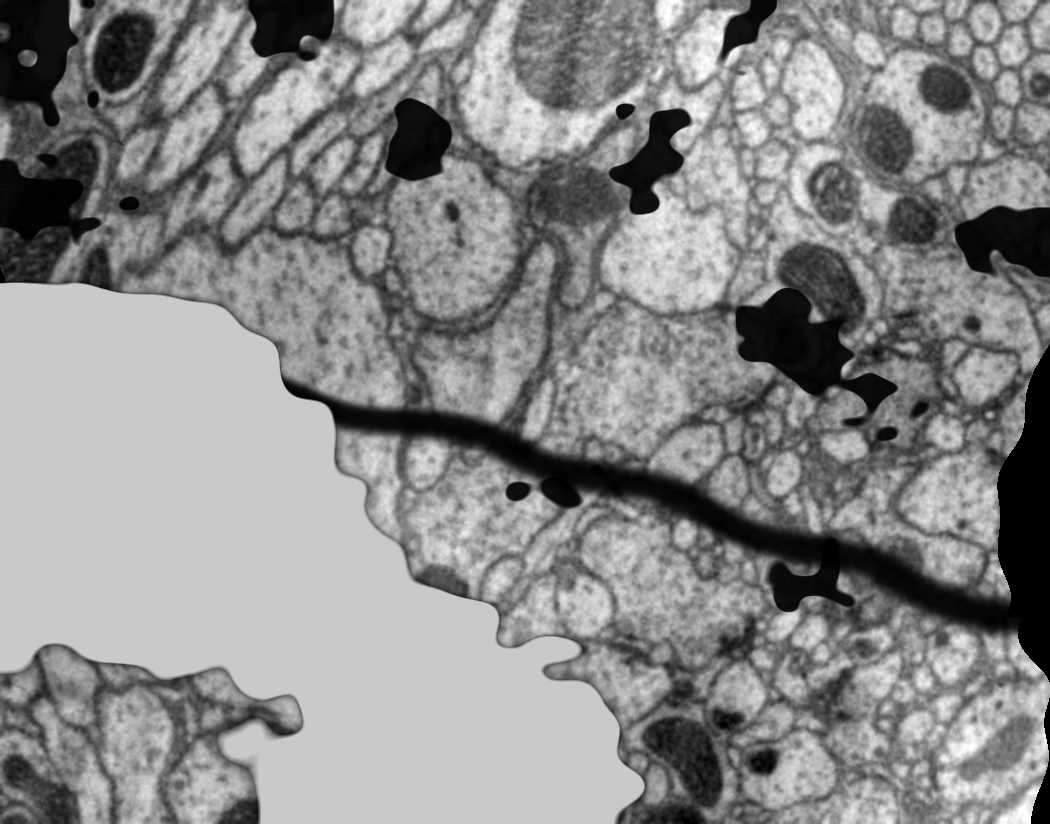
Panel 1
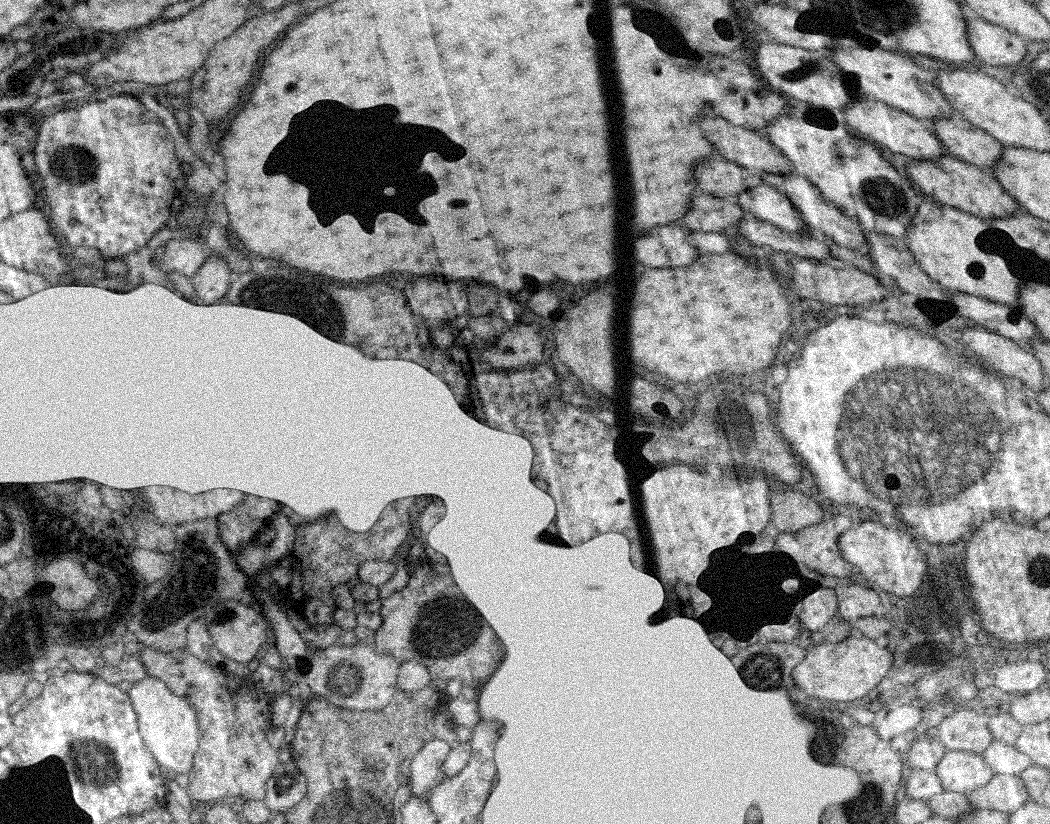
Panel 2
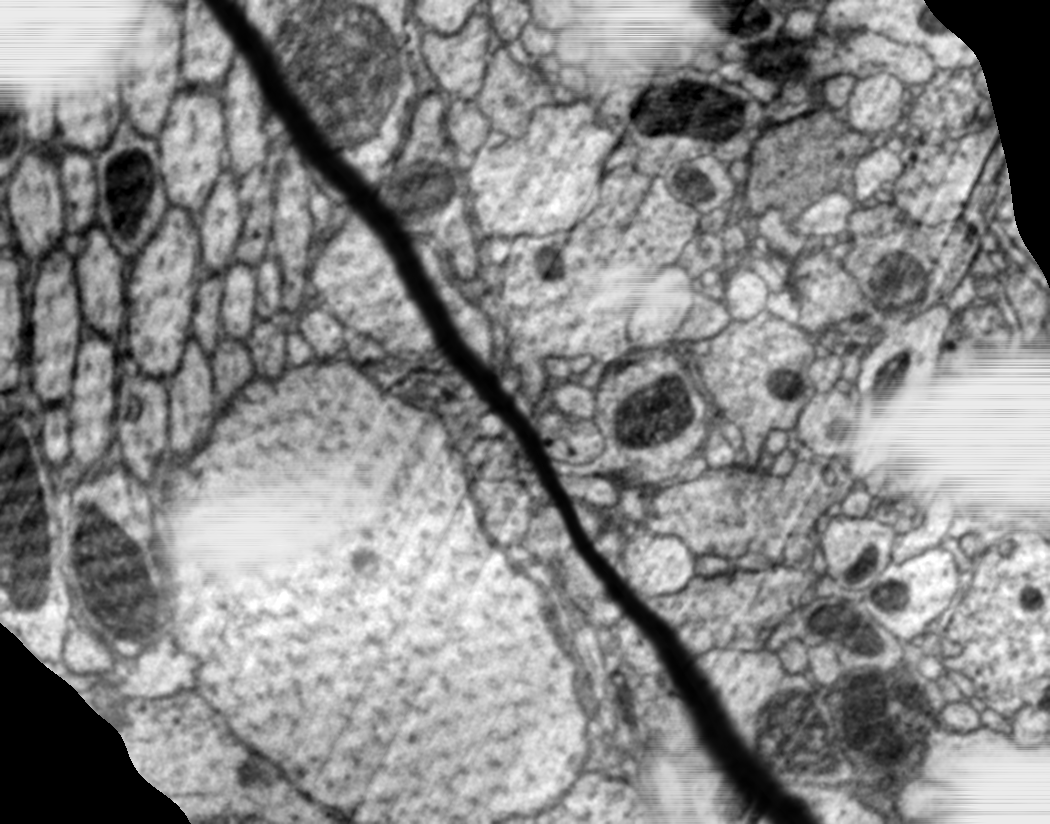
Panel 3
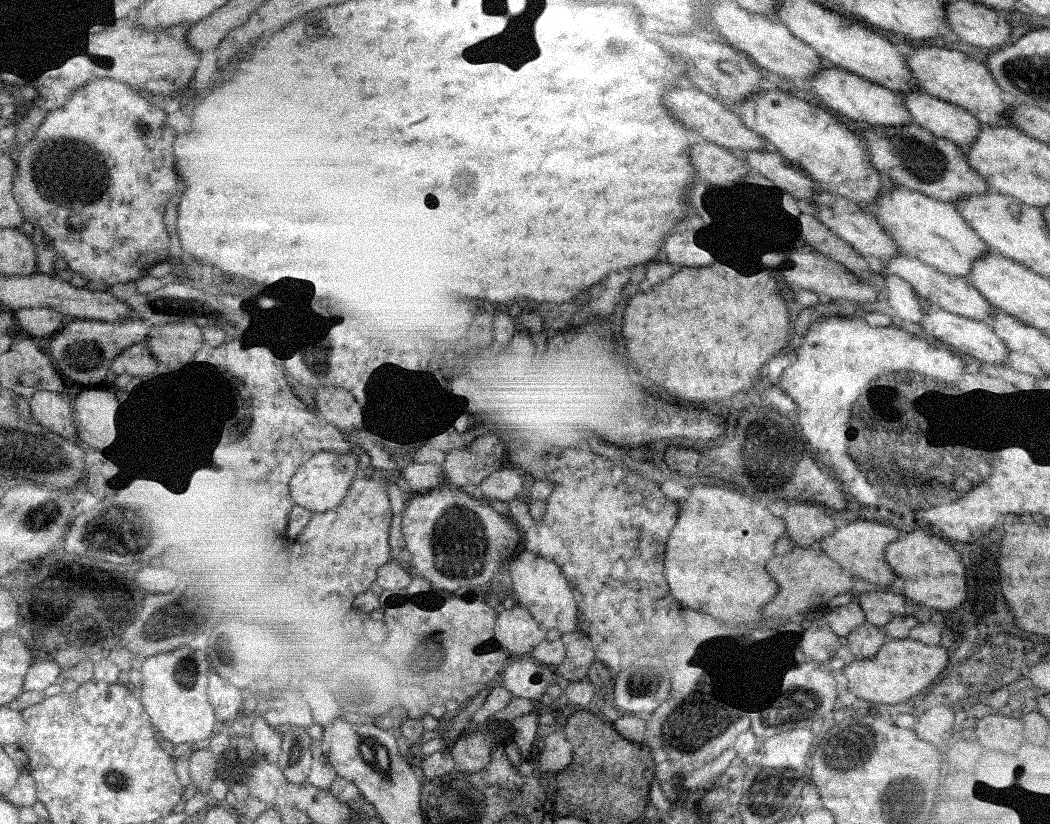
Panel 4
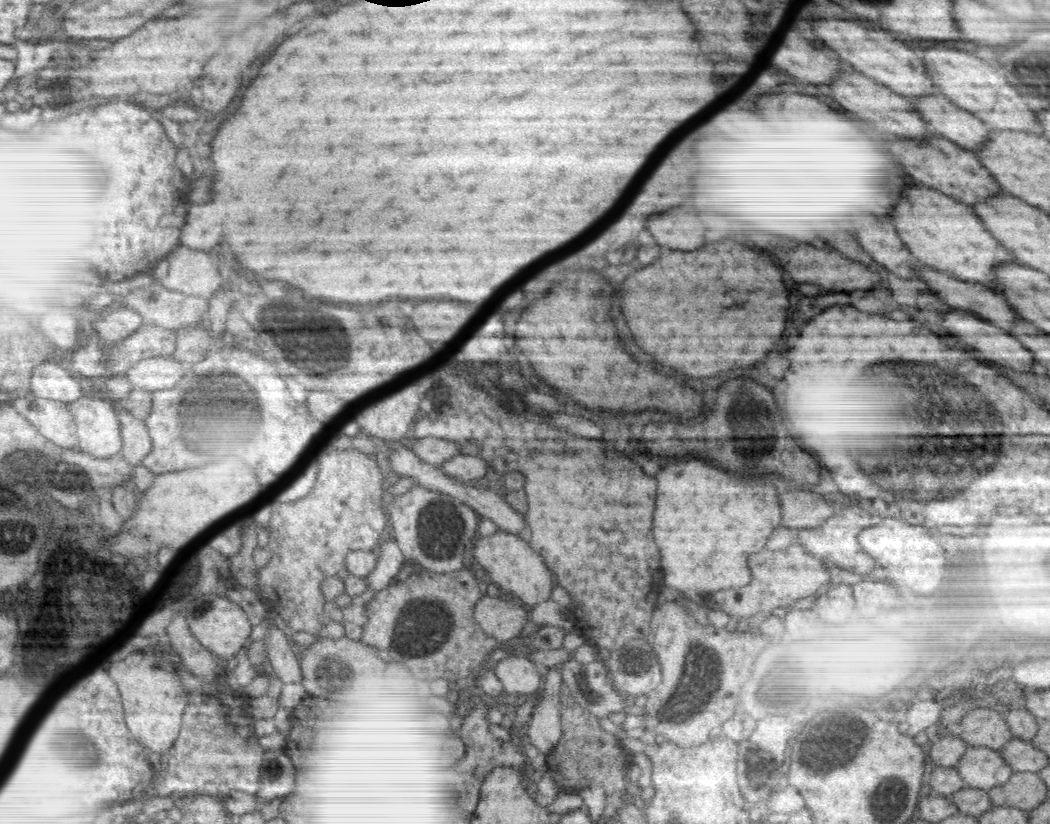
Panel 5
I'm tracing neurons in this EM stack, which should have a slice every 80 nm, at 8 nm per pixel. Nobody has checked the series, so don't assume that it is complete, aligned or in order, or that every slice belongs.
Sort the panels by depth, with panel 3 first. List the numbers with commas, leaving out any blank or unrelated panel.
3, 4, 1, 5, 2

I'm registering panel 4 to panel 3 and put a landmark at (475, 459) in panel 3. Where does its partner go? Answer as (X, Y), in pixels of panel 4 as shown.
(505, 321)

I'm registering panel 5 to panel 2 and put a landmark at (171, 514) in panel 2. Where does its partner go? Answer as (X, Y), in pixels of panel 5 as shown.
(181, 531)

